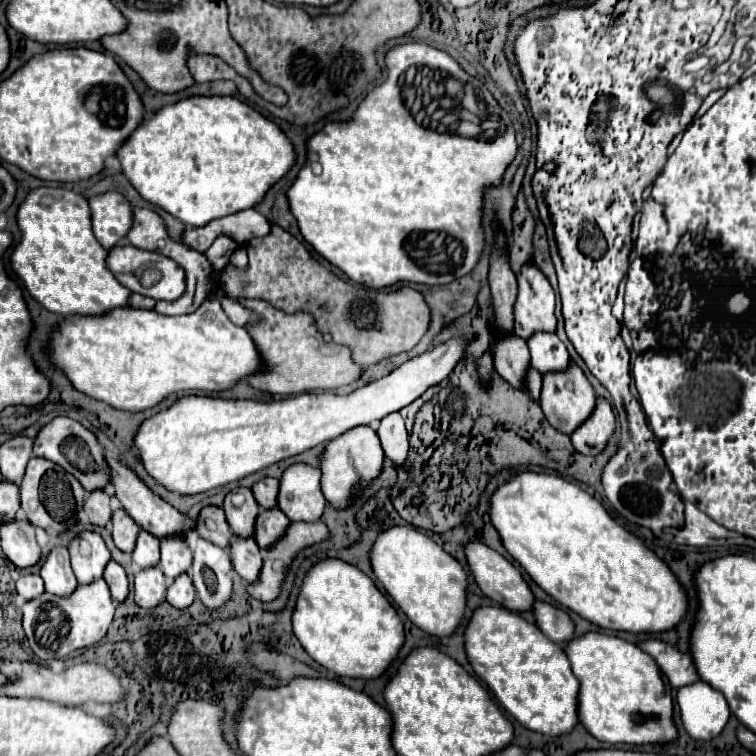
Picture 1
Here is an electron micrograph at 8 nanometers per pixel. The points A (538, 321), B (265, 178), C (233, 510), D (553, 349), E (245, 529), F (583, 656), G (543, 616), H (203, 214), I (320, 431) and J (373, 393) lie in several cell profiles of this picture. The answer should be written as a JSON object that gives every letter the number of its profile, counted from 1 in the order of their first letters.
{"A":1,"B":2,"C":3,"D":4,"E":3,"F":5,"G":6,"H":2,"I":7,"J":7}

